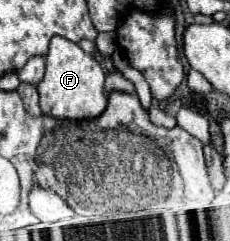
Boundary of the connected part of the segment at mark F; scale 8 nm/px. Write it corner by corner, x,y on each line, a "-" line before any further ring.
62,36
50,40
50,50
46,56
46,74
38,86
40,108
44,114
66,120
86,120
98,118
106,109
108,94
104,90
106,74
92,54
86,54
76,42

